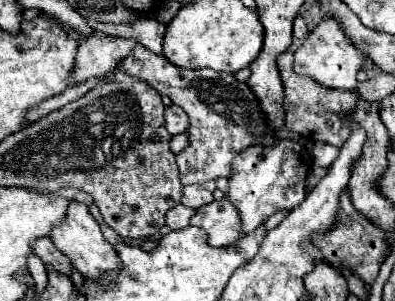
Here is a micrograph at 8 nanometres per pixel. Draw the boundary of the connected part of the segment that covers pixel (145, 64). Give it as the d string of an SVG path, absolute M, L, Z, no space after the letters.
M137 45L133 53L119 63L119 67L127 75L147 81L153 89L159 91L159 95L167 95L189 115L189 145L177 155L181 181L185 185L231 177L231 161L239 151L255 143L273 147L279 141L275 129L271 129L267 117L263 115L261 103L251 87L237 81L233 73L219 73L213 69L179 69L169 63L167 57L155 55L143 45Z

